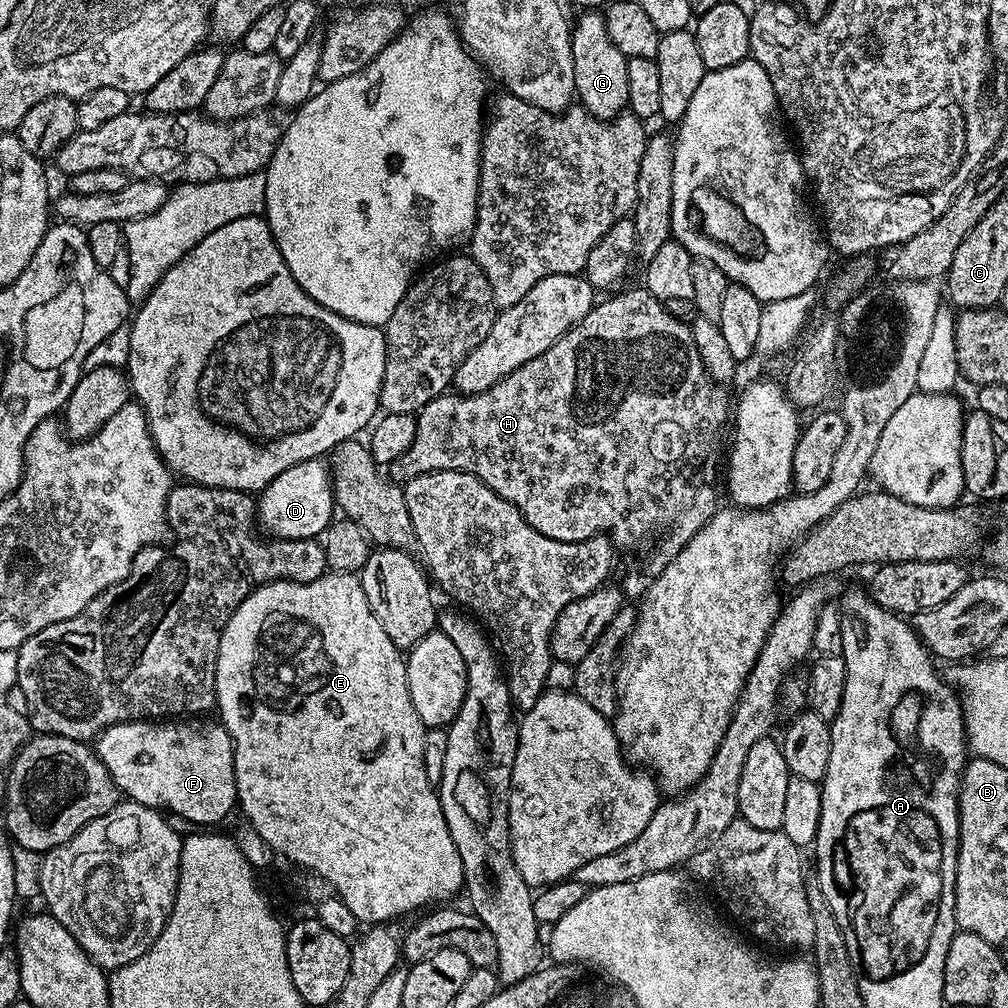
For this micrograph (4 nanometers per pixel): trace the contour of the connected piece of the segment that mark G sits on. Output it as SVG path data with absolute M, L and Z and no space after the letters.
M584 10L579 13L580 17L575 17L571 25L572 30L572 53L574 54L574 86L576 87L576 100L579 107L585 108L594 118L599 120L613 120L621 115L628 107L630 98L628 75L626 75L626 62L628 57L614 46L610 34L606 30L604 12L600 10Z

